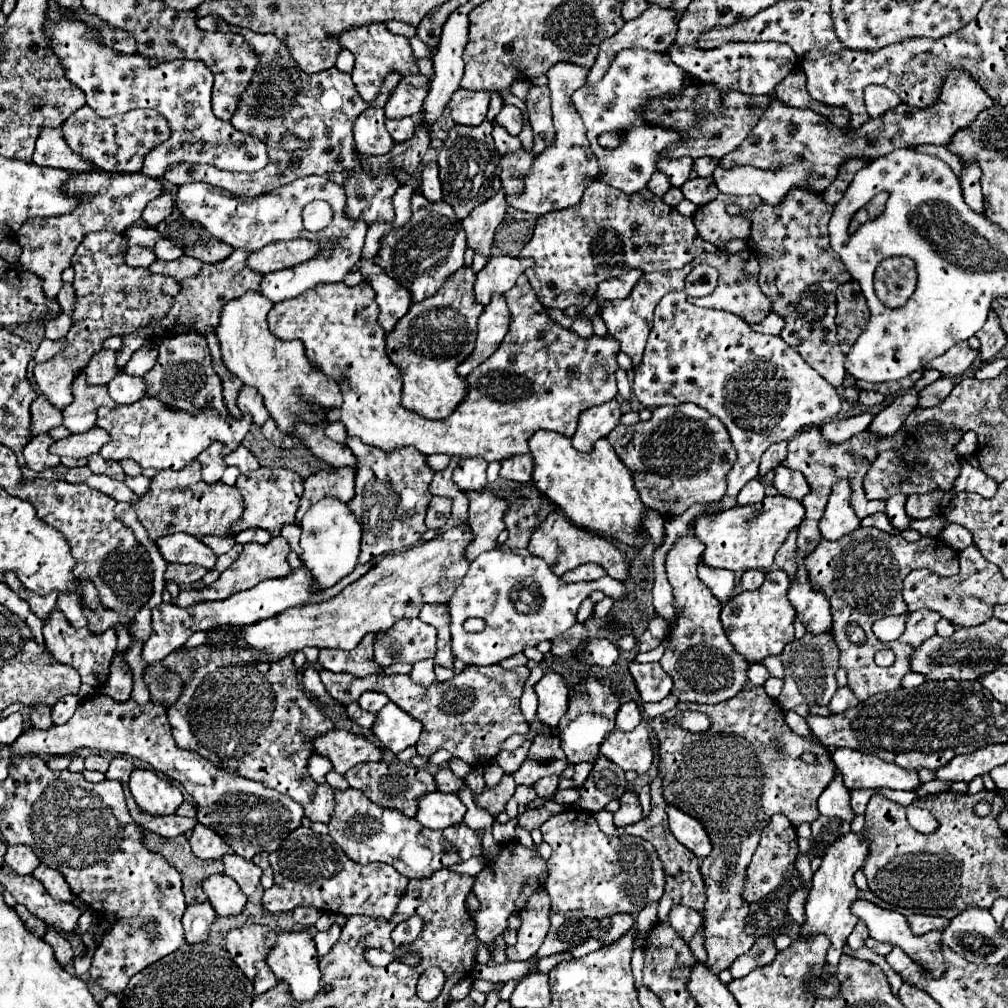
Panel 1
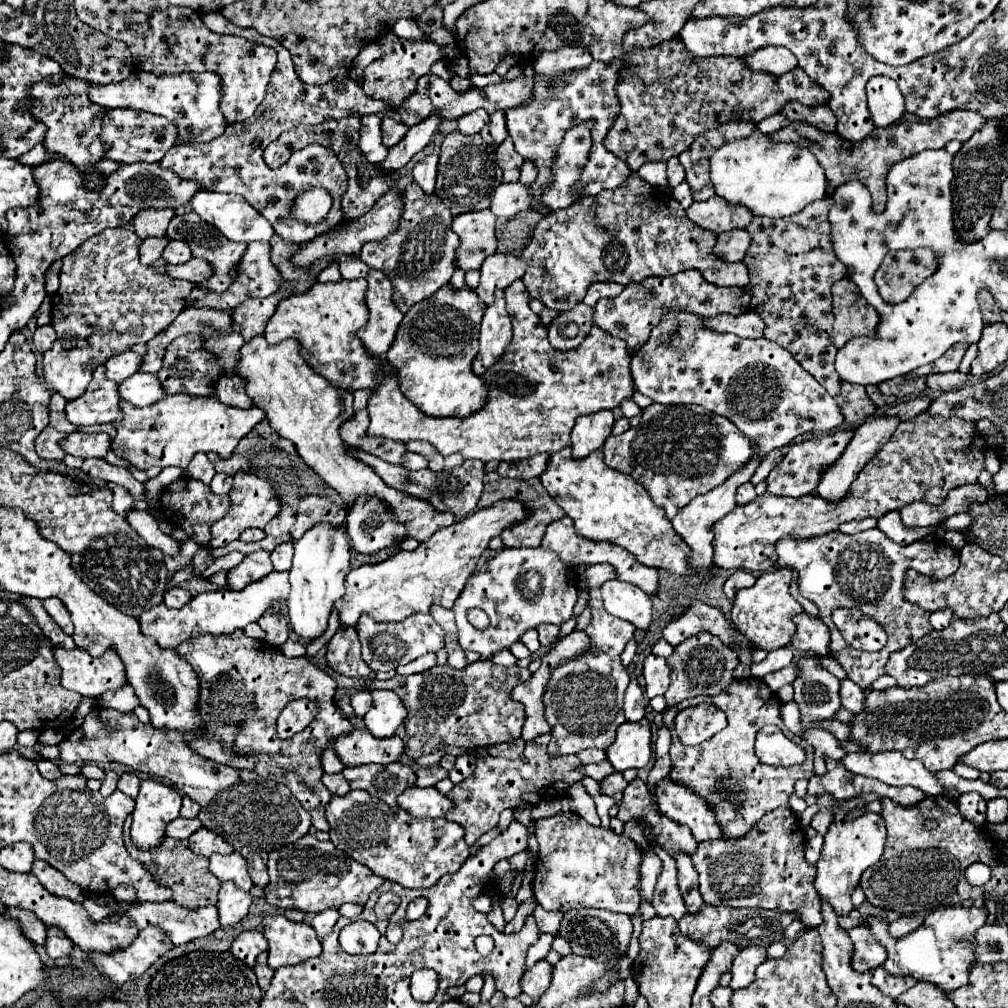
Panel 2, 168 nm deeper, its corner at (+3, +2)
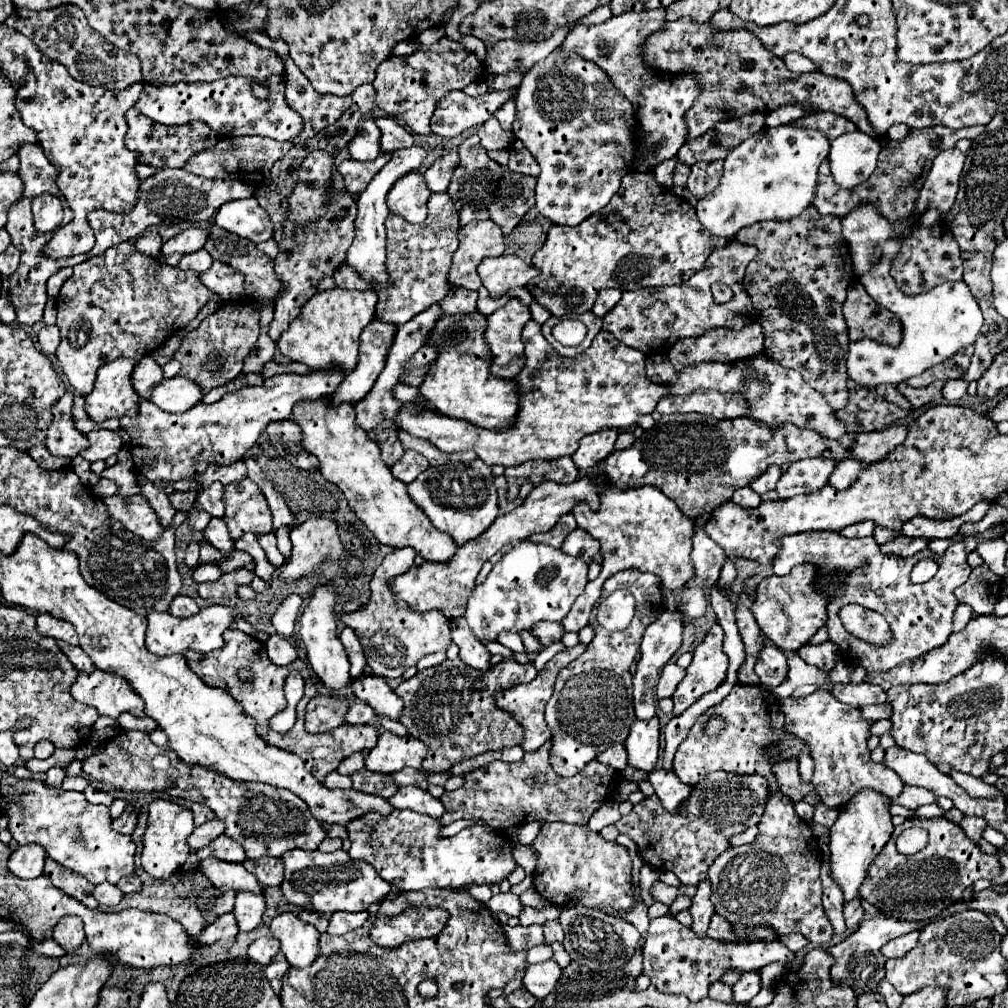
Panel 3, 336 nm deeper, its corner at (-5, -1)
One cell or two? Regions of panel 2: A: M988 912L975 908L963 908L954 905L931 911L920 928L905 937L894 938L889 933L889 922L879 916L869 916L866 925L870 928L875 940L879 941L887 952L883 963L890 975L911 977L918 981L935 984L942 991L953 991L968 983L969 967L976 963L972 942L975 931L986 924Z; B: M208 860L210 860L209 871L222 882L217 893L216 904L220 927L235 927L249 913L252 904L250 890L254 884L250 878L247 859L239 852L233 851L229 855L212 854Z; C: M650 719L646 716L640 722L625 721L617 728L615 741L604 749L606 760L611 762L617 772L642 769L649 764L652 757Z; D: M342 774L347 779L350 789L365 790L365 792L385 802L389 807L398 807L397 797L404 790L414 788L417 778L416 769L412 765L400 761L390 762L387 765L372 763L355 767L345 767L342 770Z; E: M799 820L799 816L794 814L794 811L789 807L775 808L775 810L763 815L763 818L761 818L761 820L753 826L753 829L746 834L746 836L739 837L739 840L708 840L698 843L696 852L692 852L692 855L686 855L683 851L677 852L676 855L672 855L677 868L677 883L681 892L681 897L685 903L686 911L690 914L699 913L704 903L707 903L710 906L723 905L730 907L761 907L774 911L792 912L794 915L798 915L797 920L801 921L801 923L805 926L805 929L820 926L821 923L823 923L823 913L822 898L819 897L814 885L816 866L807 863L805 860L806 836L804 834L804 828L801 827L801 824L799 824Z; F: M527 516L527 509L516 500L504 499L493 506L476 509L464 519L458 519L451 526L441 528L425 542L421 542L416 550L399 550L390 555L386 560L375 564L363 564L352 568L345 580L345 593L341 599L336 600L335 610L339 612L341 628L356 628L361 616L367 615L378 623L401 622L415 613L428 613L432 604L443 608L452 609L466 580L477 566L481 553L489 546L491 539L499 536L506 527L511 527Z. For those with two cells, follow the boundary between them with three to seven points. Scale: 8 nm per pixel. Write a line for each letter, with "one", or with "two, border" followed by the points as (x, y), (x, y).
A: one
B: two, border (222, 882), (229, 880), (241, 889), (249, 891)
C: one
D: one
E: two, border (690, 855), (692, 866), (697, 873), (699, 892), (704, 902)
F: one

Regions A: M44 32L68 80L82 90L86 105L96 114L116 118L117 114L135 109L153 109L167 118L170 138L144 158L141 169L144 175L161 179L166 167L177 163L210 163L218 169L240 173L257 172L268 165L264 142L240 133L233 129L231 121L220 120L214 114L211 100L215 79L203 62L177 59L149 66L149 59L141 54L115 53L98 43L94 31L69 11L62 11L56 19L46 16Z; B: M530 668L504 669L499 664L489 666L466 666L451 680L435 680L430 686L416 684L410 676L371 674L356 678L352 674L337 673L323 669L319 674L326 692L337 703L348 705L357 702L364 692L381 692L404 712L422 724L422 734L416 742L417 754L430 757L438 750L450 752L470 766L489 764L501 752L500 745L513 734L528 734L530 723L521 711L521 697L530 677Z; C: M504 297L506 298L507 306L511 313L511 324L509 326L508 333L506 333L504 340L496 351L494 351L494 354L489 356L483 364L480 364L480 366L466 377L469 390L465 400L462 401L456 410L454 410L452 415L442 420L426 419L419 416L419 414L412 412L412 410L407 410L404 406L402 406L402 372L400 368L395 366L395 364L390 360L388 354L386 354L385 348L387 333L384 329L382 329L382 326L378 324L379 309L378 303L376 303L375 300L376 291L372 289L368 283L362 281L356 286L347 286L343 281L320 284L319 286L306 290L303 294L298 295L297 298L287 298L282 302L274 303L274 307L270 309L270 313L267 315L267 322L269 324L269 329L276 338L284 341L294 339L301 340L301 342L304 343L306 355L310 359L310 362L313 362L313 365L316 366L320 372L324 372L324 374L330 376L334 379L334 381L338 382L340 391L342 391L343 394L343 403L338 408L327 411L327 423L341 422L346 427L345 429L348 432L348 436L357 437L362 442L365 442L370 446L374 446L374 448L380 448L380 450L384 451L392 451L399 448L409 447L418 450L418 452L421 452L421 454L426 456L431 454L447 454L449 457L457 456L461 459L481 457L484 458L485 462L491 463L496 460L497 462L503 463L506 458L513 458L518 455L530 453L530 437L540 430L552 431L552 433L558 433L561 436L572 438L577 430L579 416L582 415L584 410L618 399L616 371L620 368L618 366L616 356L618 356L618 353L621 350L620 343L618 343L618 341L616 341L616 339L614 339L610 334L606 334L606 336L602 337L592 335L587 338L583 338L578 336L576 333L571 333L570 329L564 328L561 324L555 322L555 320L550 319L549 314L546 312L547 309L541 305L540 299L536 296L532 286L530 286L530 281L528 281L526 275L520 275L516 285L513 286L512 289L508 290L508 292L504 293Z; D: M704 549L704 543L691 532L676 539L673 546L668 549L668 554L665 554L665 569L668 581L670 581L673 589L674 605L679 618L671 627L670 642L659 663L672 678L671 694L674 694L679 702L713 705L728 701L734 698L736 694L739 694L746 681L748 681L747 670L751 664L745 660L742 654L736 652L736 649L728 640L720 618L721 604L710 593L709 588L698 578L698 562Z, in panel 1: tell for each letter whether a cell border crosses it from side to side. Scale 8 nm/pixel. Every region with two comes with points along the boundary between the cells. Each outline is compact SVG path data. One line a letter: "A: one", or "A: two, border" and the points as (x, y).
A: one
B: one
C: one
D: one

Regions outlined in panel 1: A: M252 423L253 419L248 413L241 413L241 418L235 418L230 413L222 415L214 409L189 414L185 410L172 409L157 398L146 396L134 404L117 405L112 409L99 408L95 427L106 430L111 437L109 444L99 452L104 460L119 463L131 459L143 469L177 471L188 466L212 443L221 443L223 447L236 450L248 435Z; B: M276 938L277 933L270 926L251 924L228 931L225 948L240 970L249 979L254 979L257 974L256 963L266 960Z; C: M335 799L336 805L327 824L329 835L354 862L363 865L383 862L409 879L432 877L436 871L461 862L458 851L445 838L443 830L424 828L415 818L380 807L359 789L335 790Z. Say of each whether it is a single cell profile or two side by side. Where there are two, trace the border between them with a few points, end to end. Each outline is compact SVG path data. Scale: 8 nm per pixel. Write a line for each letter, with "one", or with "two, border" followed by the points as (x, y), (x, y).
A: one
B: one
C: one

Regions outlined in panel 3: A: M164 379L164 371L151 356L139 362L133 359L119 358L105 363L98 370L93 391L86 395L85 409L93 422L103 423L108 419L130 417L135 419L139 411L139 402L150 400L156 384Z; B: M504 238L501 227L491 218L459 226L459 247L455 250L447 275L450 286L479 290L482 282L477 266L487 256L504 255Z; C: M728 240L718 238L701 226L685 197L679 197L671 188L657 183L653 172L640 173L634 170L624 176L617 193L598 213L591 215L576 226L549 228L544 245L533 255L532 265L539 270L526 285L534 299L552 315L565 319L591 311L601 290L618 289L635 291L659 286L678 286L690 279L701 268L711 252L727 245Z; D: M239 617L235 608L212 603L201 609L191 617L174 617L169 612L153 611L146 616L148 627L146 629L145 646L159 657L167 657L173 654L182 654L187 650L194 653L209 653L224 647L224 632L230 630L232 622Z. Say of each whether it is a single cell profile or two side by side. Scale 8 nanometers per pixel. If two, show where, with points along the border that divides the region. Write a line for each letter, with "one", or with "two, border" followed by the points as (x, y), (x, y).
A: two, border (138, 362), (131, 373), (131, 381), (133, 389), (142, 399)
B: one
C: one
D: one

